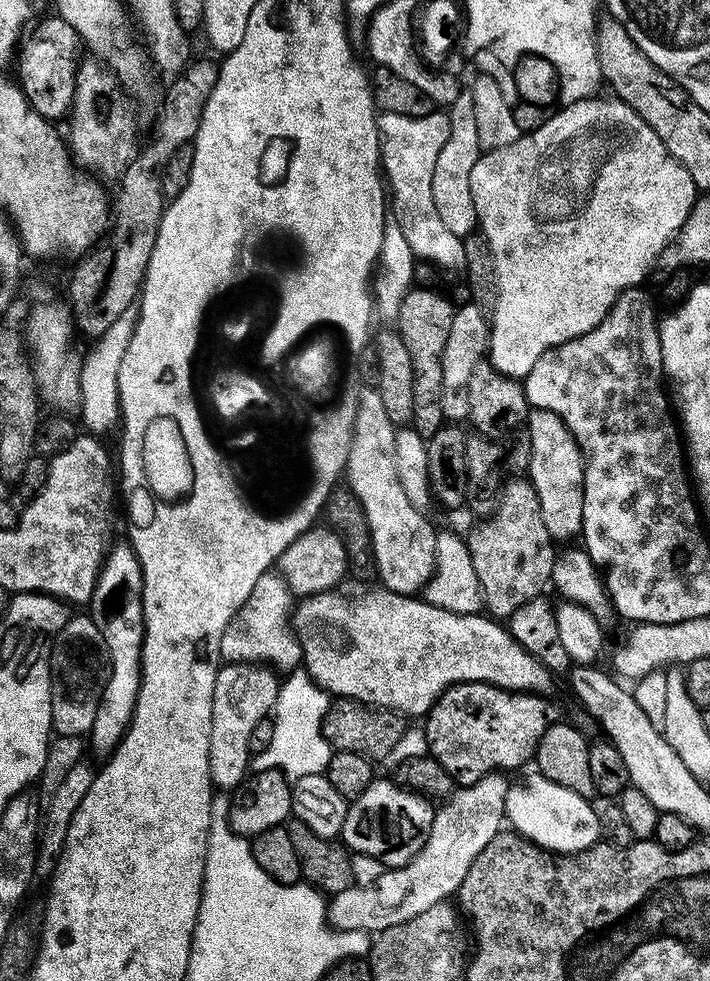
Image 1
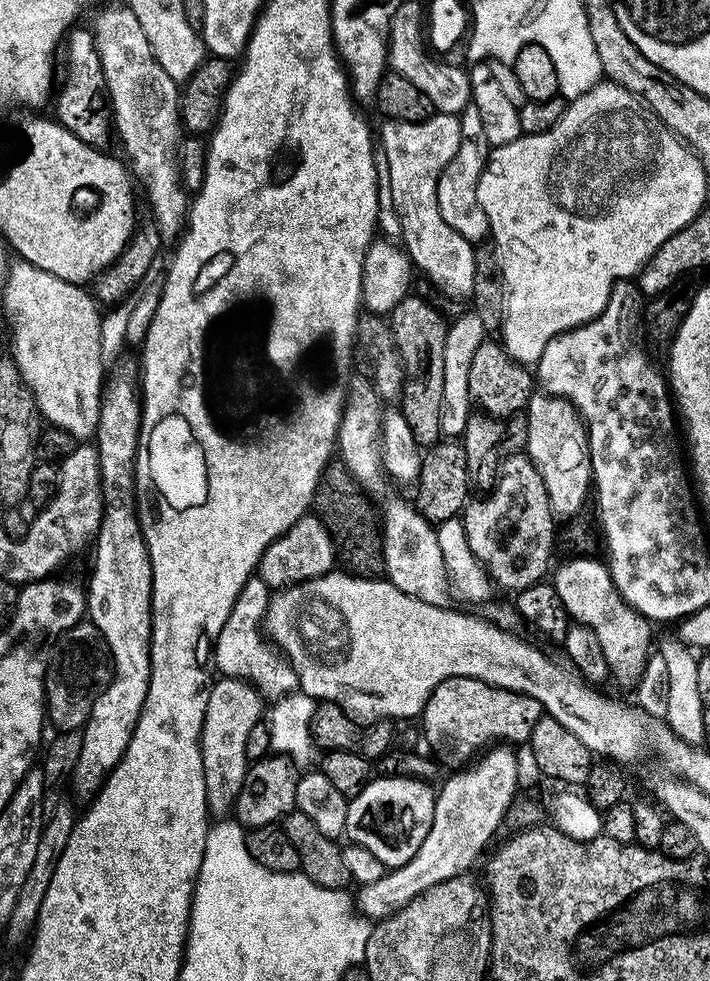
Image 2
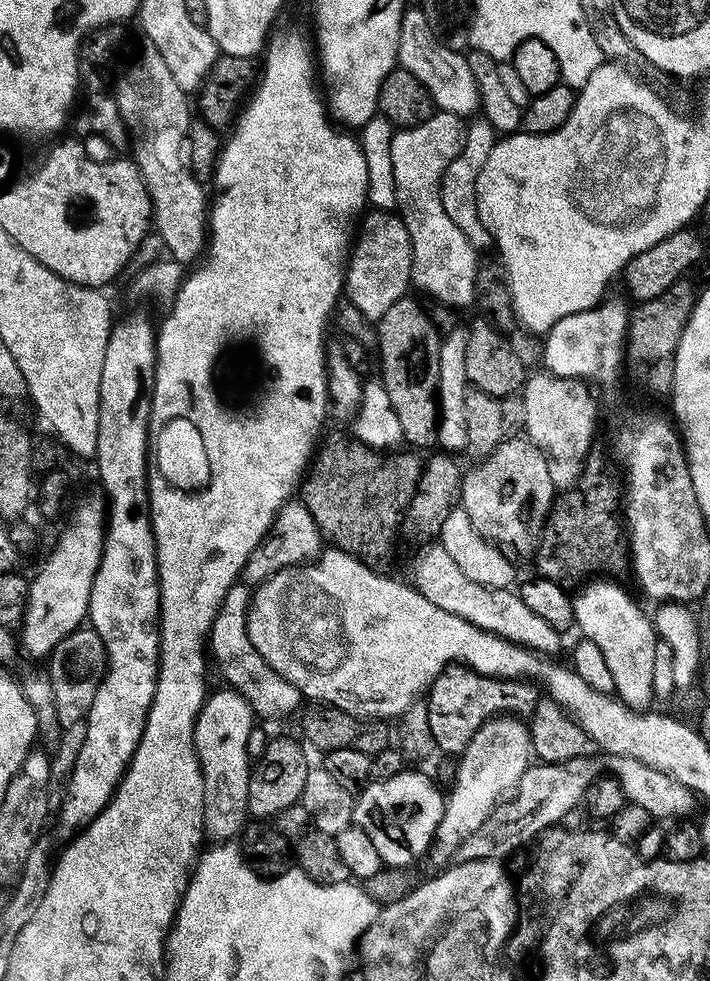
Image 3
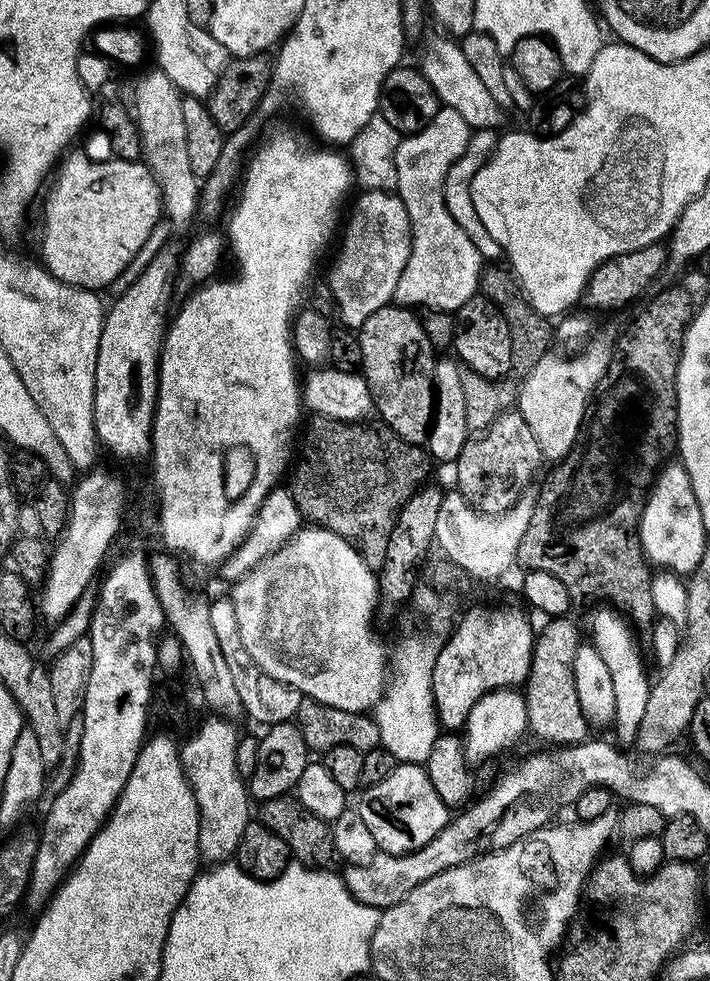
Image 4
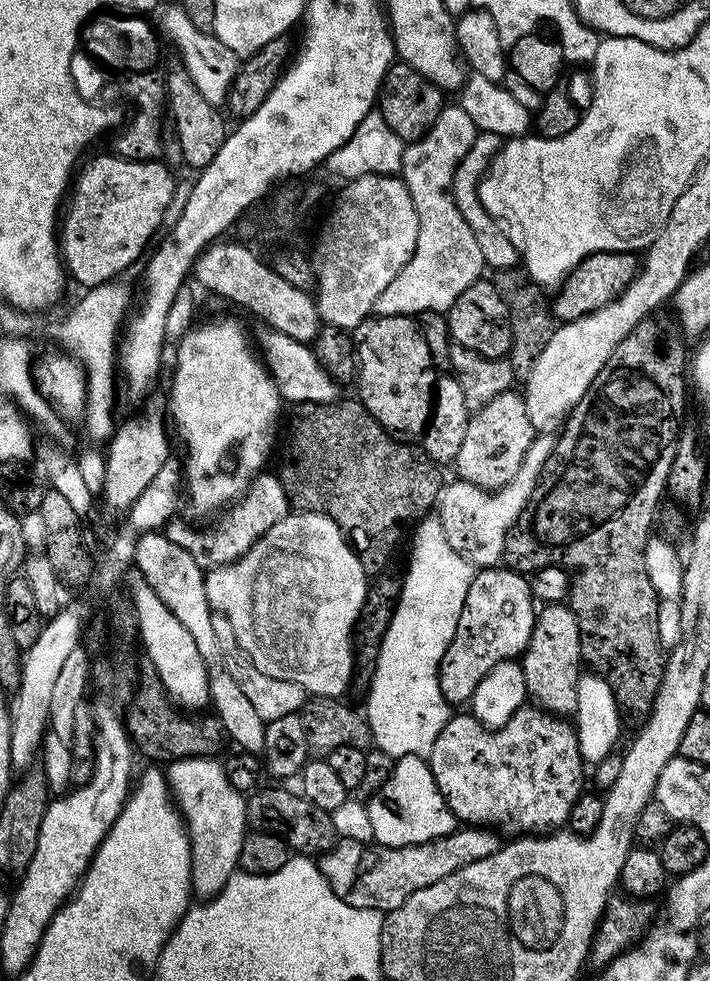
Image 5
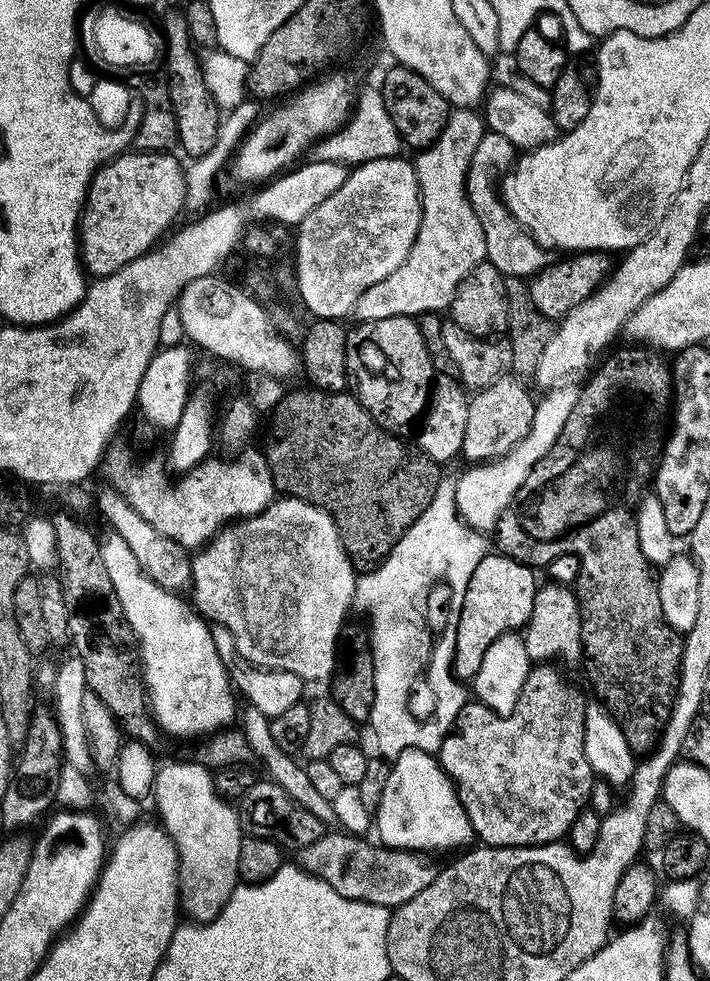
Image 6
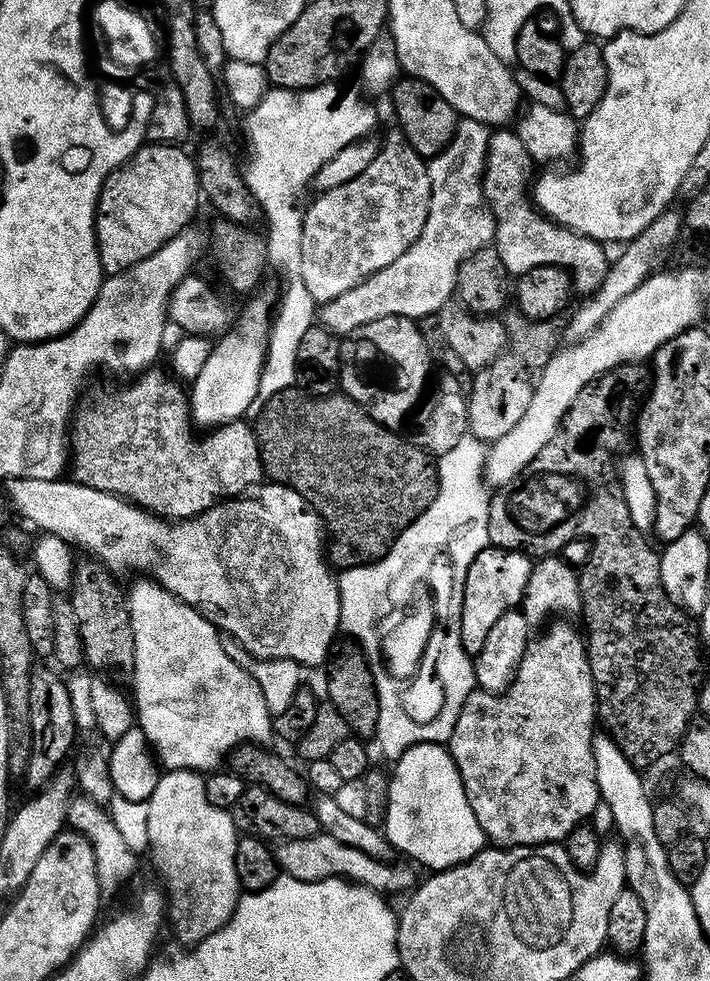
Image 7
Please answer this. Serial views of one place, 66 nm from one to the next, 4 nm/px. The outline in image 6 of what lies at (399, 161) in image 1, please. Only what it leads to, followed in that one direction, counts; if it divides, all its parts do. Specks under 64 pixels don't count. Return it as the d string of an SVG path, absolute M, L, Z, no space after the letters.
M453 107L448 114L448 121L442 130L442 134L438 134L438 138L429 148L419 149L415 153L414 163L416 165L416 177L420 183L420 229L416 235L414 246L410 250L410 254L406 258L406 262L402 262L402 266L398 266L398 270L394 270L394 274L390 274L390 278L382 278L382 282L376 282L374 286L370 286L370 290L366 290L366 294L362 294L362 298L358 298L354 309L354 316L357 321L377 320L378 318L394 318L395 316L411 316L416 318L423 312L437 312L447 309L452 303L454 294L458 290L458 286L466 278L466 274L470 274L470 270L474 270L474 266L485 263L486 260L486 234L482 234L482 222L478 222L478 214L474 214L472 203L468 200L468 171L470 170L470 158L474 158L474 149L477 148L478 142L482 142L486 125L484 117L476 108L457 108Z

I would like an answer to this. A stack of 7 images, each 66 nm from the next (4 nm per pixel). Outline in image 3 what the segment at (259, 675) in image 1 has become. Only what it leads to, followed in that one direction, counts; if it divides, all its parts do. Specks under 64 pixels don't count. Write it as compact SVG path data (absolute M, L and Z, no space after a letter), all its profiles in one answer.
M221 686L205 699L194 726L192 745L200 763L204 787L204 831L212 842L228 842L239 837L248 814L248 774L250 757L246 738L254 726L254 713L250 702L233 688Z

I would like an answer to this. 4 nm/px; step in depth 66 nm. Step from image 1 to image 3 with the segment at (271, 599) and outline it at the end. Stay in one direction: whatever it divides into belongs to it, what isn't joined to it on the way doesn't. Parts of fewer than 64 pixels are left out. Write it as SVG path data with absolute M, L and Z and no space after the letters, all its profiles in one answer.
M237 582L226 594L226 598L220 604L218 614L212 623L210 633L210 656L216 659L220 672L225 676L227 687L233 688L246 702L250 702L253 713L264 720L280 720L288 716L296 707L302 704L300 691L282 674L278 674L254 650L254 646L248 637L248 605L250 603L250 588L247 583Z

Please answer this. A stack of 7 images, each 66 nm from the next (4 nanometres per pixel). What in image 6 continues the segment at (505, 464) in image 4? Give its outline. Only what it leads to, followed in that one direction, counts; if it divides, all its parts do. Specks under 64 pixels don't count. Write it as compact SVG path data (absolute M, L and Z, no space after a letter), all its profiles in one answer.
M515 375L499 376L490 387L477 391L467 408L466 431L461 453L470 462L491 462L500 459L529 433L536 413L535 399L524 388L525 383Z

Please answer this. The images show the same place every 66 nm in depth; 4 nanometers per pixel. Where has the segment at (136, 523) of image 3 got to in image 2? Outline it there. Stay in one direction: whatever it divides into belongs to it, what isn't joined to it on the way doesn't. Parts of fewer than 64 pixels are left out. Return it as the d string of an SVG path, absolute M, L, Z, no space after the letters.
M121 359L116 369L112 373L107 373L106 379L102 385L102 395L100 397L100 417L98 418L98 426L94 437L94 443L98 450L98 460L100 462L100 481L102 482L102 496L104 498L104 513L102 514L102 522L100 529L96 531L94 541L94 552L96 548L96 557L92 560L92 577L86 583L86 616L93 626L95 626L104 636L104 641L108 644L108 655L112 657L112 667L114 669L112 680L106 686L106 690L98 693L94 706L90 710L90 718L84 723L82 738L82 754L78 754L78 762L74 769L74 777L76 776L76 788L80 792L88 792L87 794L95 794L99 792L103 786L106 777L112 773L114 766L118 766L118 762L122 758L122 754L126 754L126 746L130 746L130 738L134 726L138 722L138 718L142 714L142 706L146 702L146 690L150 686L150 642L152 641L152 571L150 570L150 554L148 547L144 541L144 535L140 529L140 517L136 514L136 445L140 441L140 381L138 379L138 364L135 359Z

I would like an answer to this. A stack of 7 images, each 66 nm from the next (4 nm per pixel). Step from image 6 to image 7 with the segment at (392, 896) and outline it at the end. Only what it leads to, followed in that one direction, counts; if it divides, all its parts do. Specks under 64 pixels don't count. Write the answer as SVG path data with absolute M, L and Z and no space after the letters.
M319 831L310 838L294 838L282 840L275 845L276 861L280 863L283 875L293 876L295 880L331 880L343 878L353 884L360 884L381 894L388 892L404 892L408 894L415 889L418 883L417 869L411 863L394 864L391 859L379 860L363 853L354 846L332 838L324 831Z

